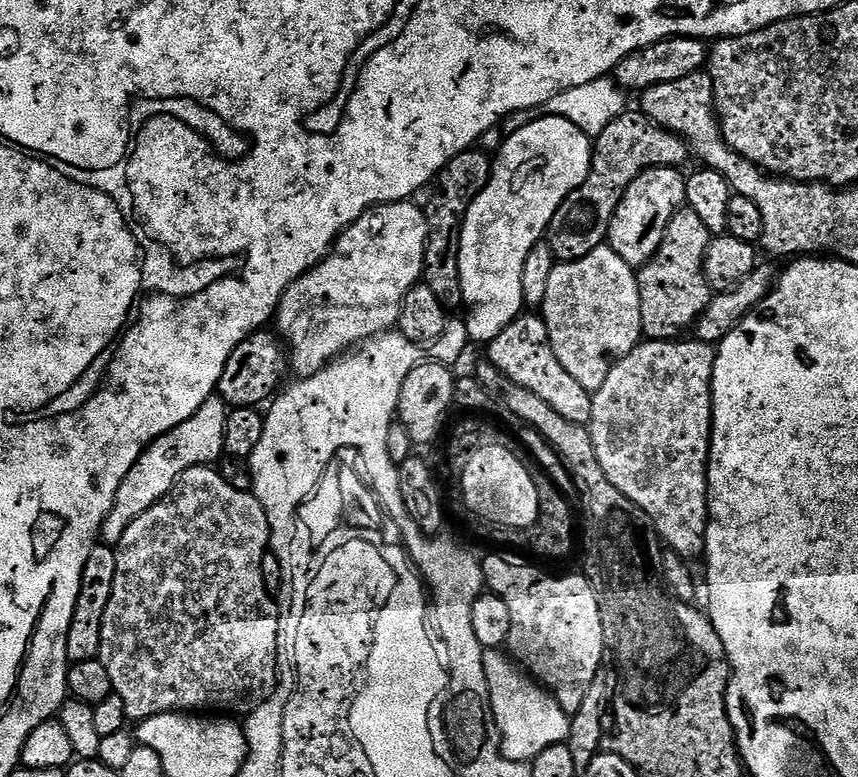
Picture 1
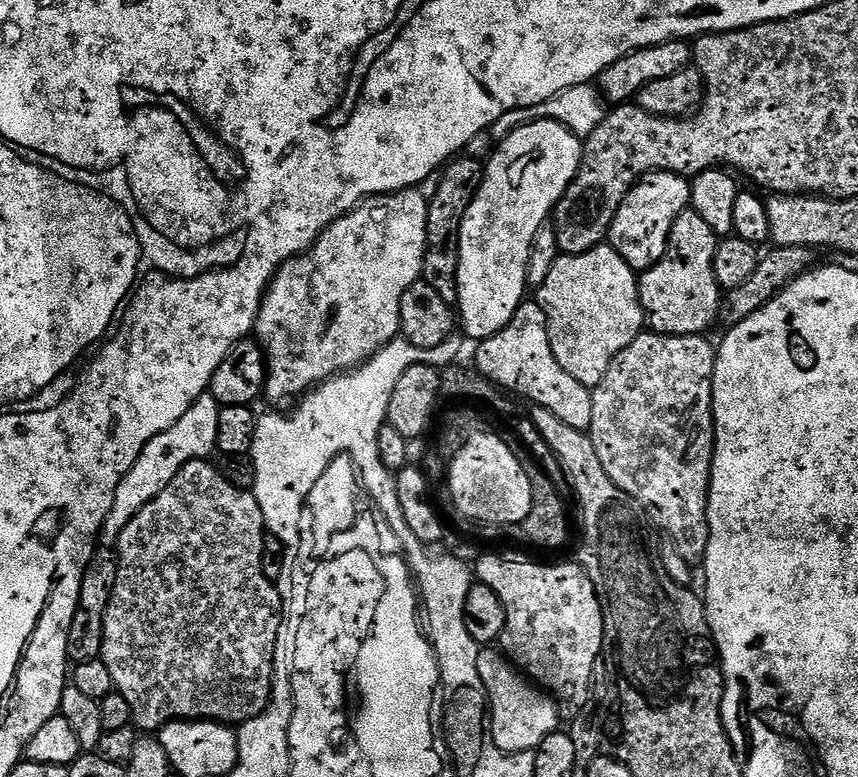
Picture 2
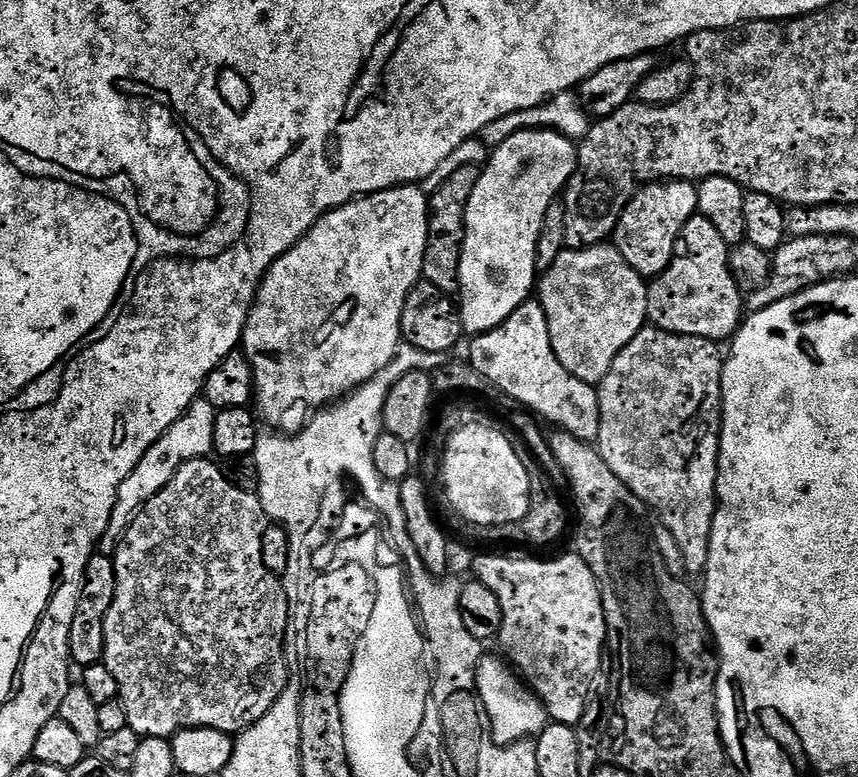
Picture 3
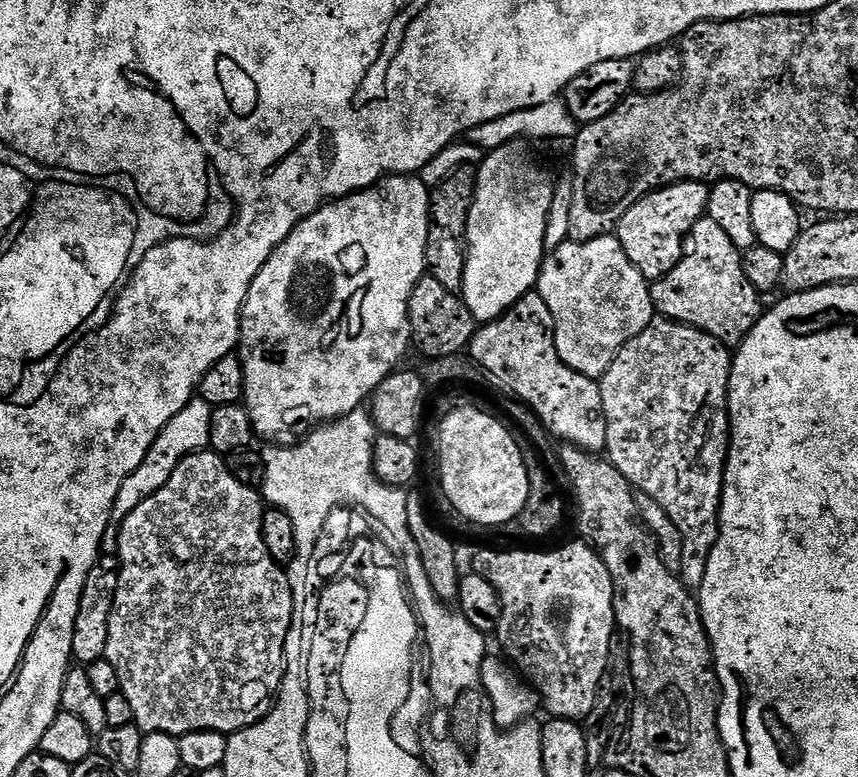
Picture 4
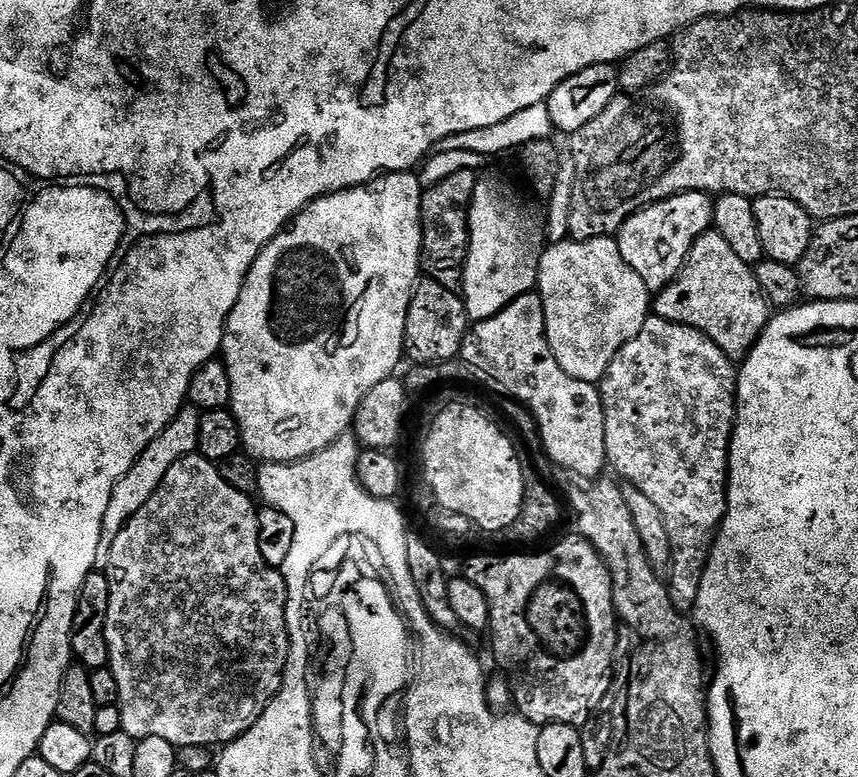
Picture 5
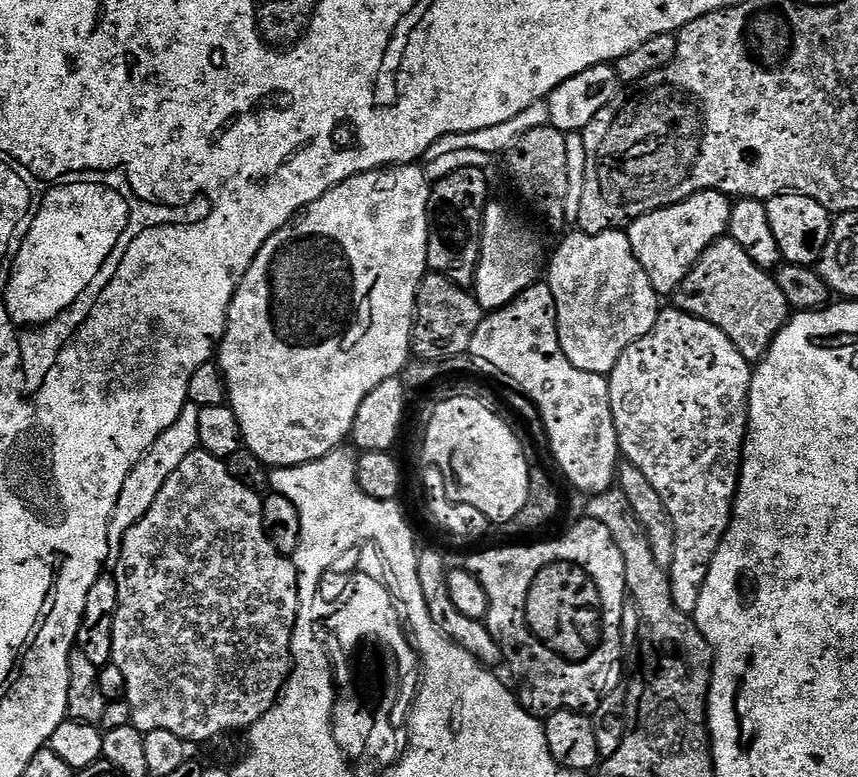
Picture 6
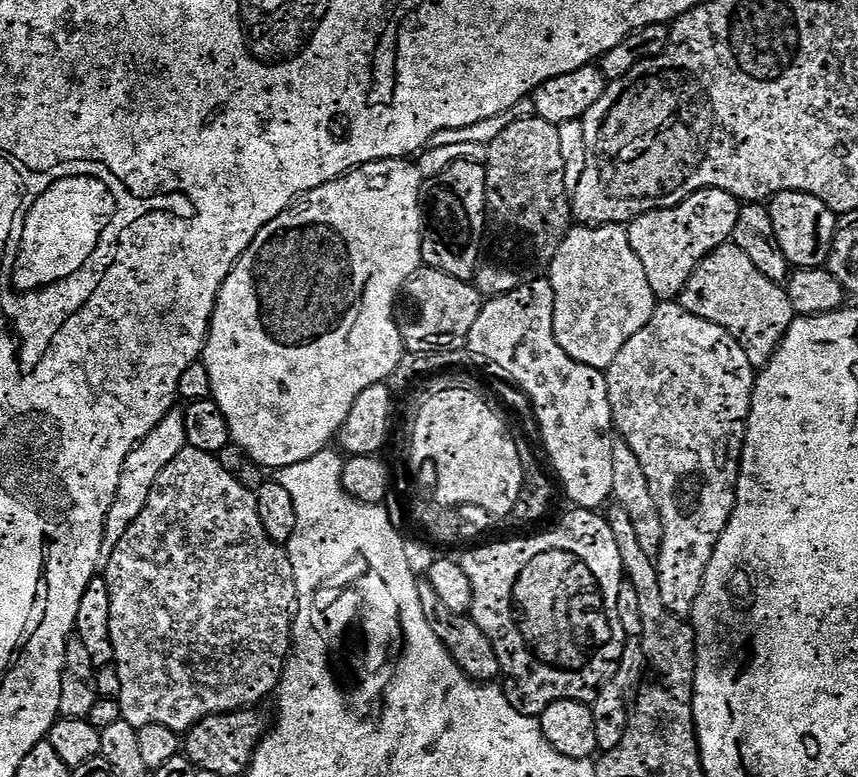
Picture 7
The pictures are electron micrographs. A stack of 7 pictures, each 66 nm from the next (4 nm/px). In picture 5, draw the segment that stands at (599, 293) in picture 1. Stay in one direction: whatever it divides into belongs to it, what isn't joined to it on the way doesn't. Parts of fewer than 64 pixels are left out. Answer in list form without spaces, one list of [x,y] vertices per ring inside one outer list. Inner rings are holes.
[[[599,236],[593,240],[567,239],[552,242],[540,257],[538,291],[544,303],[548,341],[554,358],[570,374],[582,382],[599,385],[614,358],[642,330],[650,315],[650,293],[646,282],[623,257],[619,239]]]

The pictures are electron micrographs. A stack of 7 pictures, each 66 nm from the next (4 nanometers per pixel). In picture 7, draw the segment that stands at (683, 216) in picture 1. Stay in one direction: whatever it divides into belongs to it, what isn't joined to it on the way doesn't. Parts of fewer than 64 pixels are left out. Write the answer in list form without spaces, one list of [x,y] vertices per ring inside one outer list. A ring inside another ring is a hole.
[[[731,242],[716,248],[696,267],[678,302],[690,314],[706,318],[706,322],[714,322],[714,326],[722,326],[722,330],[729,332],[738,346],[742,346],[746,358],[756,370],[763,370],[772,361],[776,347],[783,342],[792,321],[797,317],[790,306],[787,291],[777,281],[766,278],[766,274],[762,274],[762,270],[758,270],[758,266],[754,266],[754,262],[750,262],[750,258],[746,258],[746,254],[742,254],[742,250],[738,250],[738,246]]]

